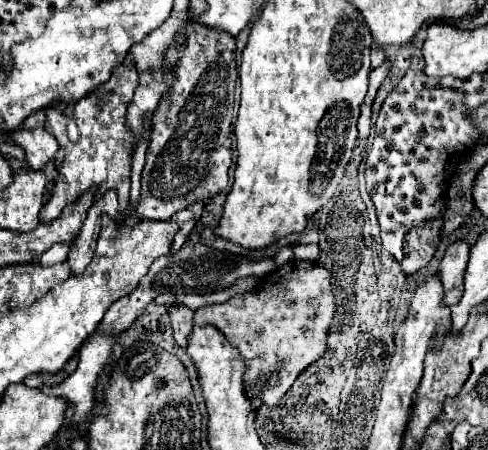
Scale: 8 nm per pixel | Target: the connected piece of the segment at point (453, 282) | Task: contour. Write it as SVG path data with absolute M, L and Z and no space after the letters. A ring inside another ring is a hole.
M455 241L447 247L445 257L439 265L439 273L443 275L443 287L447 289L447 303L453 305L463 295L463 275L467 269L471 245L467 241Z

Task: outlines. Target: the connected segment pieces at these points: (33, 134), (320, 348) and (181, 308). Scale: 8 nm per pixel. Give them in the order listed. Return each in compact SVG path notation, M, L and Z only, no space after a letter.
M41 109L39 113L31 113L27 121L23 123L23 129L19 133L13 133L13 141L25 149L27 163L35 169L41 171L49 161L55 159L59 151L57 139L45 129L45 111Z
M293 259L293 261L277 267L269 275L277 275L277 277L265 279L251 293L241 293L225 303L213 303L213 305L207 305L207 307L201 307L195 311L195 323L217 325L219 331L223 331L225 337L231 341L231 345L235 345L241 351L243 359L247 361L245 385L247 385L249 399L259 401L255 405L261 405L261 403L277 405L279 397L283 397L283 393L287 393L287 389L293 385L297 375L325 353L327 329L329 329L329 325L333 321L333 313L335 313L331 275L323 265Z
M169 305L169 319L171 319L173 331L175 331L177 345L185 347L187 337L191 333L191 325L193 325L193 311L185 305Z

